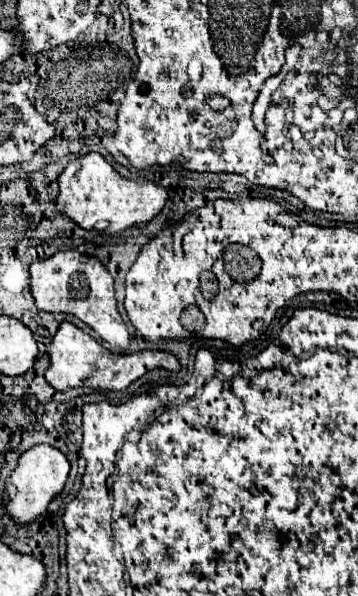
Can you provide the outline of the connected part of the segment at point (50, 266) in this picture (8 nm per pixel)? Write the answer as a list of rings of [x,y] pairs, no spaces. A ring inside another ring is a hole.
[[[59,250],[47,260],[33,262],[31,264],[31,292],[39,310],[73,314],[85,324],[89,324],[111,346],[117,346],[119,350],[129,350],[131,338],[117,310],[113,278],[99,258],[81,254],[77,250]]]

